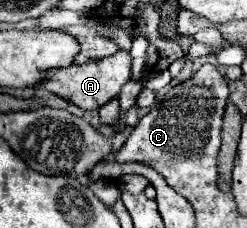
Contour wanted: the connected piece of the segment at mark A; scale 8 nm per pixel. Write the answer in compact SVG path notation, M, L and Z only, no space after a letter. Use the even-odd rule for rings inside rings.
M118 51L116 55L112 55L104 61L90 61L86 65L70 65L64 69L50 69L50 73L46 73L46 79L40 81L36 85L36 89L46 89L48 93L58 95L84 111L98 109L98 107L106 105L110 99L114 99L120 93L122 85L126 81L130 81L130 65L132 65L130 53Z

